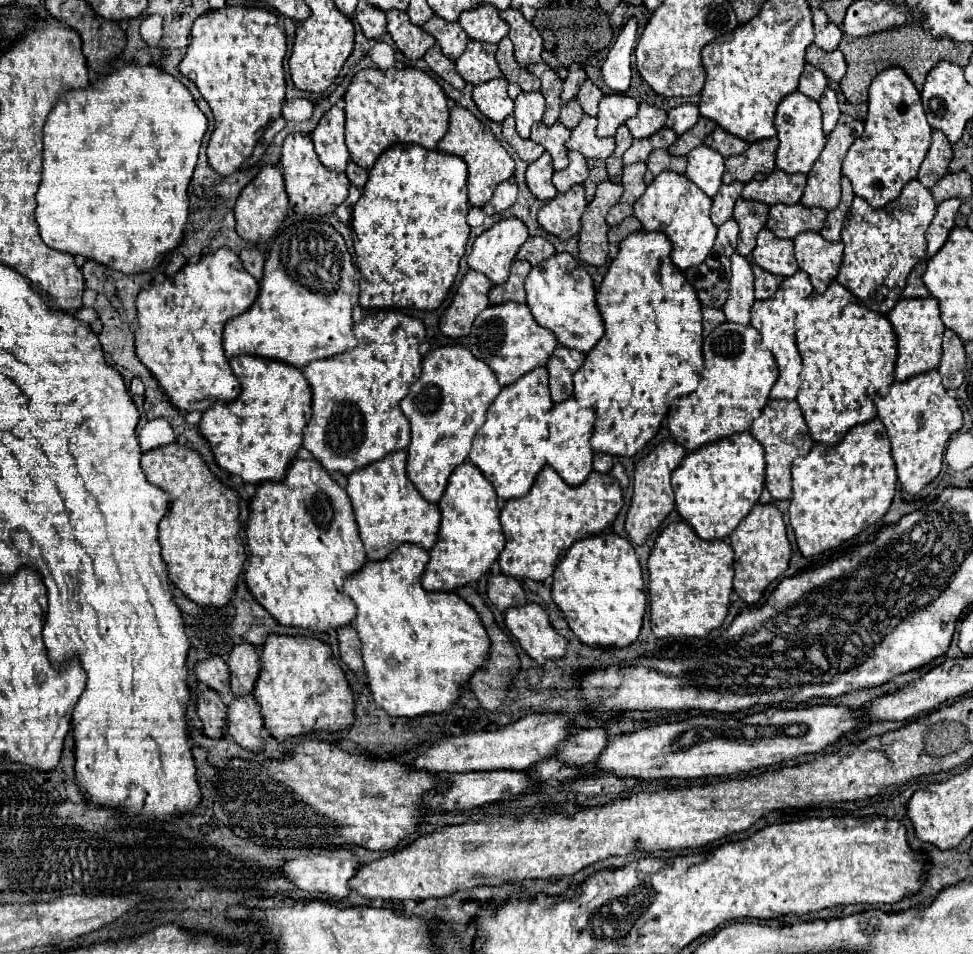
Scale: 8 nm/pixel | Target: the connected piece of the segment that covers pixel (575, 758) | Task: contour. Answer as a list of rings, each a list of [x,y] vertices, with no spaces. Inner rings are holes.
[[[590,728],[590,730],[580,730],[568,736],[556,752],[556,760],[562,760],[572,766],[582,766],[588,762],[596,762],[602,748],[606,746],[608,738],[604,728]]]

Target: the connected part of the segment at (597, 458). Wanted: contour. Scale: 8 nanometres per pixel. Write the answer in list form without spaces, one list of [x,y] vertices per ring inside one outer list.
[[[600,452],[594,454],[594,470],[608,472],[612,468],[612,464],[614,464],[614,460],[610,454],[600,454]]]

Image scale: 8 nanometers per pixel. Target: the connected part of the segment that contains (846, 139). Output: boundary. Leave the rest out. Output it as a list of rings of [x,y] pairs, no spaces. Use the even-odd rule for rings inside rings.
[[[842,114],[836,128],[828,134],[826,138],[826,146],[820,154],[820,158],[814,162],[812,170],[808,172],[808,182],[806,182],[806,188],[804,188],[804,194],[802,194],[802,200],[800,204],[804,206],[820,206],[824,210],[834,210],[838,206],[838,200],[840,200],[840,164],[848,152],[848,148],[852,146],[852,142],[856,138],[860,138],[864,132],[864,124],[848,114]]]

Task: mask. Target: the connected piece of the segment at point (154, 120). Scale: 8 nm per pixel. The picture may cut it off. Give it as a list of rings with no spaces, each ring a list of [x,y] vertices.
[[[124,64],[116,70],[112,70],[106,76],[98,76],[96,82],[92,82],[86,88],[80,90],[68,90],[60,96],[58,104],[52,108],[52,112],[48,114],[48,120],[44,124],[44,162],[42,162],[42,180],[40,180],[40,188],[36,192],[36,222],[40,228],[40,236],[42,240],[54,248],[54,250],[62,250],[68,254],[82,254],[90,260],[98,260],[114,270],[126,272],[126,274],[136,274],[136,272],[146,272],[150,268],[154,268],[156,264],[160,264],[160,260],[164,258],[166,252],[174,250],[180,240],[182,240],[182,232],[184,232],[184,224],[188,218],[188,184],[198,160],[198,150],[200,150],[200,142],[206,134],[206,116],[202,114],[202,110],[196,106],[190,90],[178,82],[174,76],[170,76],[168,72],[160,70],[154,64]]]

